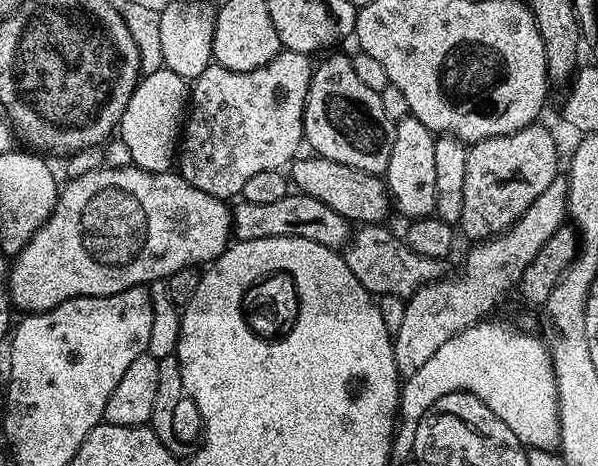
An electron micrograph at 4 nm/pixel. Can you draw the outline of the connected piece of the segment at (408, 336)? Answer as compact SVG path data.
M557 179L526 207L523 215L499 237L473 244L464 257L464 266L447 279L429 281L413 297L404 302L406 315L402 327L394 334L394 363L401 378L407 379L426 364L426 359L438 351L448 339L454 339L471 325L491 318L492 313L508 297L508 292L521 284L526 267L534 263L535 256L546 246L568 217L568 182Z

